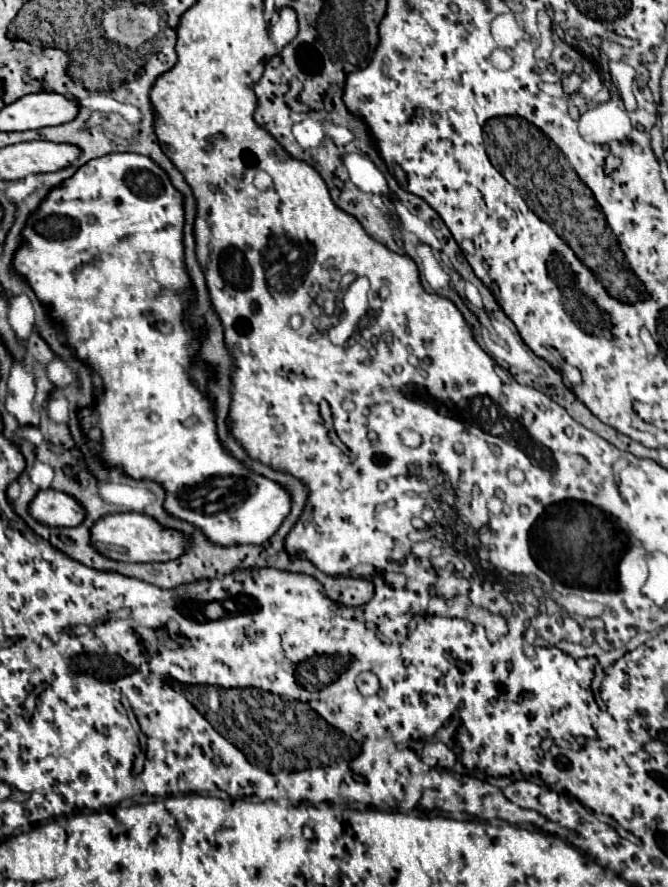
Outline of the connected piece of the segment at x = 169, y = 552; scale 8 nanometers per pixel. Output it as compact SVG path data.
M139 512L103 516L91 526L89 532L91 532L91 546L99 554L121 562L167 562L181 556L187 550L187 538L183 534L165 530L157 520Z

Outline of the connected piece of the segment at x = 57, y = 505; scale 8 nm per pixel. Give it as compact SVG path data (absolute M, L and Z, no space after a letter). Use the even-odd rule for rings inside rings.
M53 488L39 490L33 500L29 502L29 514L49 528L61 528L61 526L77 526L81 524L81 518L85 518L85 510L73 502L67 494L61 494Z

